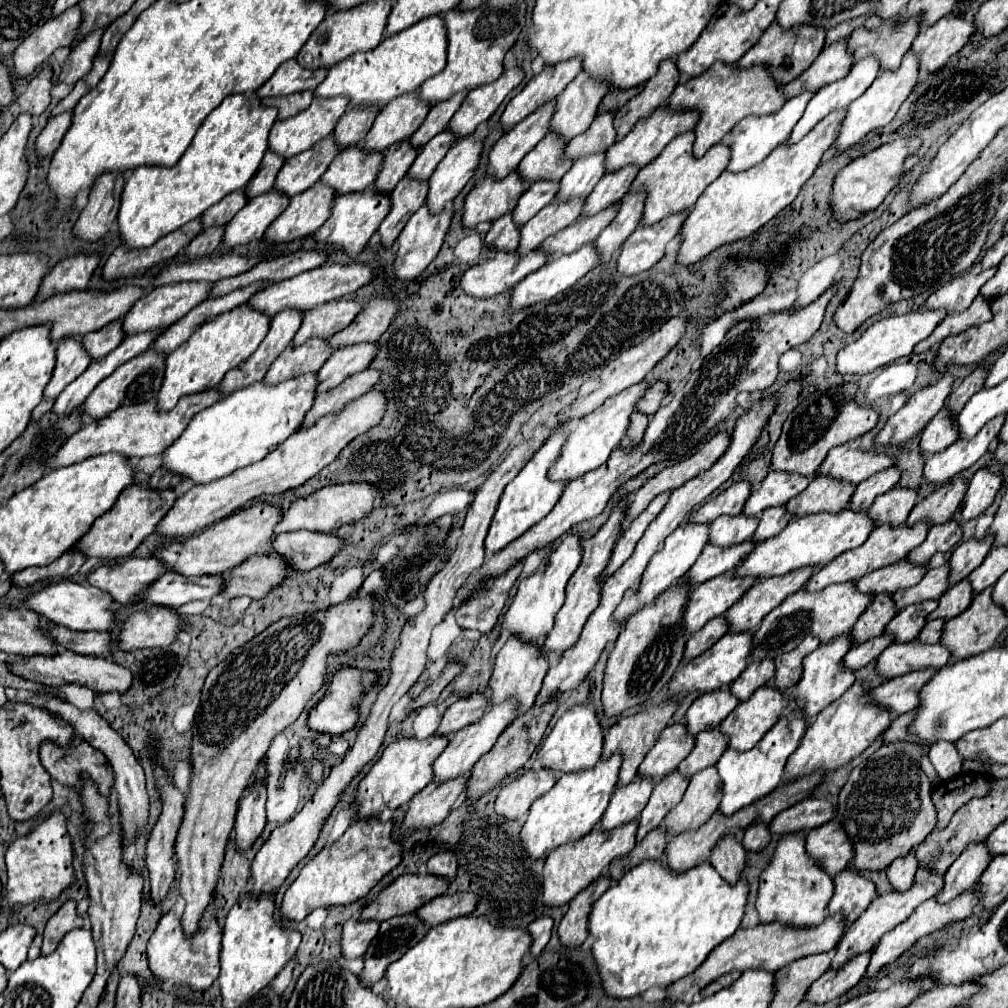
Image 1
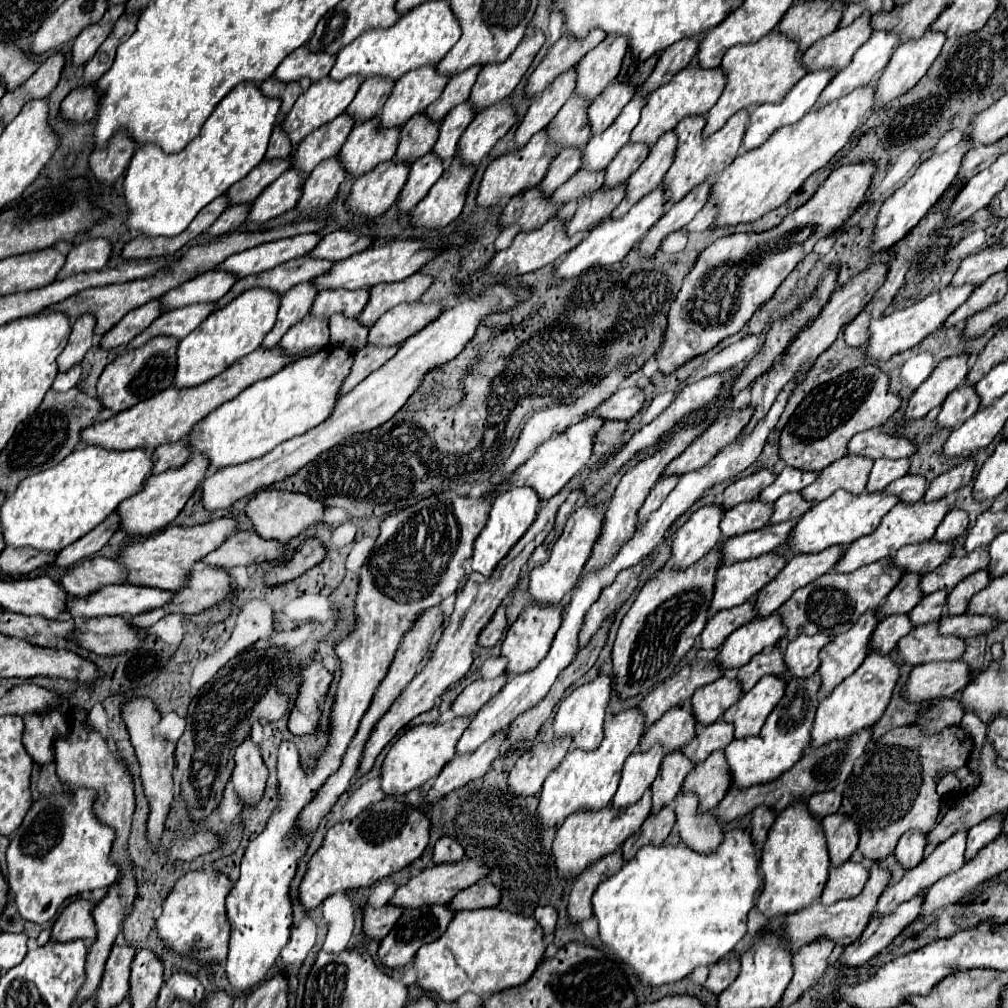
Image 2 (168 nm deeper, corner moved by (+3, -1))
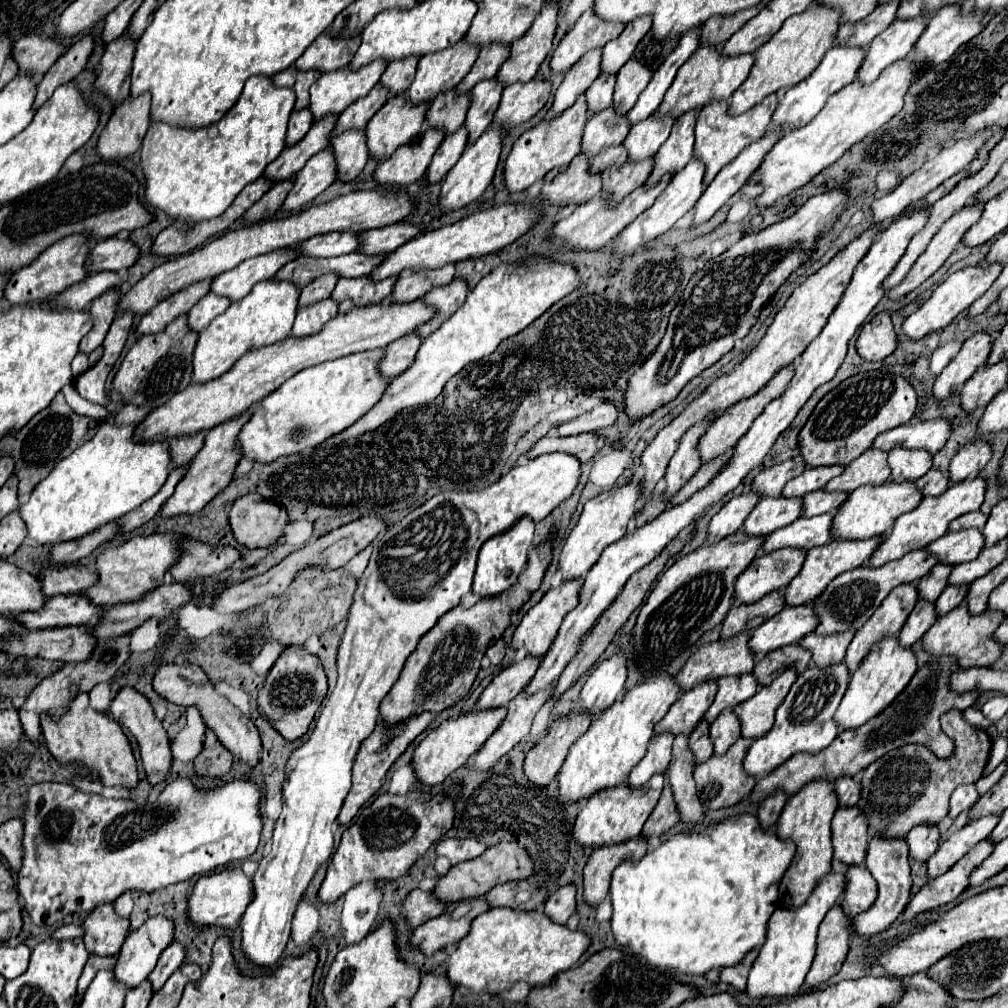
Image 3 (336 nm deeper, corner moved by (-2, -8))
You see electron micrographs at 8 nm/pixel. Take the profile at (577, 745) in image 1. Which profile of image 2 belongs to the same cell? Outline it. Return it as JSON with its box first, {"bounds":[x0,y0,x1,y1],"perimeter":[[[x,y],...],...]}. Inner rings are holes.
{"bounds":[555,675,611,751],"perimeter":[[[597,675],[589,683],[573,689],[559,703],[559,709],[555,715],[555,737],[571,735],[575,747],[583,747],[587,751],[595,749],[603,737],[603,715],[605,715],[609,697],[611,697],[611,677],[609,675]]]}

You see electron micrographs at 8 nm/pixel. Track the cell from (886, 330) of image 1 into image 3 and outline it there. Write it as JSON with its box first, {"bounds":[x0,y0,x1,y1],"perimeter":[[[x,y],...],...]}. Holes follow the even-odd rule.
{"bounds":[902,264,1002,340],"perimeter":[[[980,264],[980,266],[972,266],[972,268],[964,268],[960,272],[950,274],[934,292],[932,296],[914,312],[910,314],[904,324],[902,324],[902,332],[906,338],[910,340],[922,340],[924,336],[938,332],[942,328],[946,328],[962,310],[966,310],[972,302],[976,302],[996,280],[996,276],[1000,274],[1002,266],[1000,264]]]}

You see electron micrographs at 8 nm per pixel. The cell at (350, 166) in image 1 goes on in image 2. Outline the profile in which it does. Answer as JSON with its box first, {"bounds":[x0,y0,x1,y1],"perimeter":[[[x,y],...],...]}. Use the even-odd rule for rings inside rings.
{"bounds":[339,115,401,177],"perimeter":[[[375,115],[355,125],[349,133],[339,153],[349,175],[361,177],[379,163],[391,161],[395,157],[401,129],[381,129],[379,123],[379,115]]]}

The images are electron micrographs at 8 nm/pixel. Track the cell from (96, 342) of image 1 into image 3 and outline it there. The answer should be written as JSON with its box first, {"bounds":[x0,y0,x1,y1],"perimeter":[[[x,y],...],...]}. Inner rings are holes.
{"bounds":[136,280,210,336],"perimeter":[[[202,280],[202,282],[196,282],[188,288],[172,294],[170,298],[162,300],[158,306],[154,306],[148,314],[142,316],[140,324],[136,326],[136,336],[146,336],[146,334],[160,332],[172,320],[186,314],[202,296],[208,294],[208,290],[210,290],[210,280]]]}

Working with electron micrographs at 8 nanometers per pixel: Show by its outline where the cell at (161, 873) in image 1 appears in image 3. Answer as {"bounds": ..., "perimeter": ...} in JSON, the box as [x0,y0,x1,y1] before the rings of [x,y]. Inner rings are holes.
{"bounds":[110,688,172,786],"perimeter":[[[122,688],[118,692],[118,696],[114,698],[112,706],[110,706],[110,712],[112,712],[112,718],[128,728],[132,732],[132,736],[138,740],[138,746],[140,746],[140,754],[142,754],[142,764],[144,764],[144,770],[146,770],[146,778],[152,786],[160,784],[162,780],[166,780],[166,776],[170,774],[170,768],[172,768],[172,752],[170,752],[170,738],[162,726],[162,722],[156,718],[154,714],[154,708],[150,704],[150,700],[136,692],[134,688]]]}

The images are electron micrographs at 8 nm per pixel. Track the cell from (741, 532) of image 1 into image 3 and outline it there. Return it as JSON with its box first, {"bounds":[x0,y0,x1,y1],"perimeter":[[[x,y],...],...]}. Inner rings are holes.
{"bounds":[742,498,802,536],"perimeter":[[[762,498],[750,516],[744,520],[742,532],[746,536],[768,536],[770,532],[794,522],[800,516],[802,498]]]}

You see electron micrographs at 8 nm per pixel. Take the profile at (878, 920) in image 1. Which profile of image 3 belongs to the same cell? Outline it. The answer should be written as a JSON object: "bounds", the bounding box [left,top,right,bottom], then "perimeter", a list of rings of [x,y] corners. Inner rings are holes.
{"bounds":[926,816,1000,880],"perimeter":[[[984,816],[954,832],[946,842],[940,844],[936,854],[930,856],[930,860],[926,862],[926,878],[934,880],[942,876],[946,870],[950,870],[962,856],[966,856],[980,840],[984,840],[992,832],[992,828],[998,824],[998,818],[1000,816]]]}

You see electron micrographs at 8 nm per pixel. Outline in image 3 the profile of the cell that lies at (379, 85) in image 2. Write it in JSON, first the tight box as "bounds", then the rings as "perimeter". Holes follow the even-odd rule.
{"bounds":[380,58,418,96],"perimeter":[[[408,58],[408,60],[396,60],[396,62],[390,62],[380,78],[380,86],[386,88],[390,92],[390,96],[398,96],[398,94],[404,94],[412,80],[414,80],[414,74],[416,74],[416,64],[418,64],[418,58]]]}

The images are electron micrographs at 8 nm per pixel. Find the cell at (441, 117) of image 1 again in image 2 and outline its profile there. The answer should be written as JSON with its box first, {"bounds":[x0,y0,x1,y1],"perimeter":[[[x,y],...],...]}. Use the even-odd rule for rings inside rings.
{"bounds":[427,65,481,121],"perimeter":[[[473,65],[473,67],[465,69],[465,73],[453,75],[451,81],[447,83],[445,91],[439,95],[439,99],[427,107],[427,115],[433,121],[441,121],[445,117],[445,113],[449,113],[449,109],[453,109],[453,105],[459,105],[461,101],[465,101],[471,93],[471,87],[473,87],[479,71],[481,71],[481,65]]]}

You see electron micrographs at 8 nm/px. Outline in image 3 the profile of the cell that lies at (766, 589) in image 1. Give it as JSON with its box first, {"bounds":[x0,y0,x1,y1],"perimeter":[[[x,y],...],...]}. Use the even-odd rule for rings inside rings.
{"bounds":[784,538,880,606],"perimeter":[[[874,538],[874,540],[832,540],[824,546],[818,546],[818,548],[810,550],[806,554],[804,566],[798,572],[798,576],[784,588],[786,606],[802,606],[802,604],[814,600],[828,586],[828,582],[834,580],[840,572],[854,570],[854,568],[862,566],[870,558],[870,554],[878,546],[878,542],[880,542],[880,538]]]}

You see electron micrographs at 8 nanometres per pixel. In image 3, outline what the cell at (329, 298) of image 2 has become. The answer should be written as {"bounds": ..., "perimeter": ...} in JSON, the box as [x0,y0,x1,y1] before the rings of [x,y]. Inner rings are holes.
{"bounds":[332,276,396,308],"perimeter":[[[362,276],[362,278],[342,278],[342,280],[338,280],[338,284],[332,292],[332,300],[336,304],[340,304],[348,298],[358,308],[378,304],[386,296],[390,296],[394,282],[396,282],[396,278],[386,278],[382,282],[370,282],[366,276]]]}

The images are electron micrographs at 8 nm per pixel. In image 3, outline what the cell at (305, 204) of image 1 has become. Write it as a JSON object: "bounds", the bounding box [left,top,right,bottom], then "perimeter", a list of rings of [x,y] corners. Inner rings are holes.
{"bounds":[332,130,368,182],"perimeter":[[[346,130],[332,140],[336,158],[336,180],[352,182],[368,162],[368,148],[364,130]]]}

